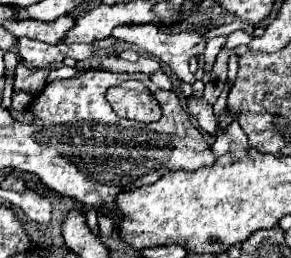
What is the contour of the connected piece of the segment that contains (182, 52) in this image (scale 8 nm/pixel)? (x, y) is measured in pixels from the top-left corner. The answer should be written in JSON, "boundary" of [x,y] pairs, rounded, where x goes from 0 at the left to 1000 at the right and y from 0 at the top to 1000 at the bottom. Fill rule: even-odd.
{"boundary":[[[498,89],[498,97],[409,97],[409,105],[388,112],[388,143],[409,151],[409,159],[430,159],[430,167],[457,167],[457,174],[485,182],[498,205],[574,244],[629,322],[670,322],[670,291],[649,275],[649,229],[704,190],[704,159],[684,128],[670,128],[670,120],[588,128],[588,120],[553,112],[546,97]]]}

